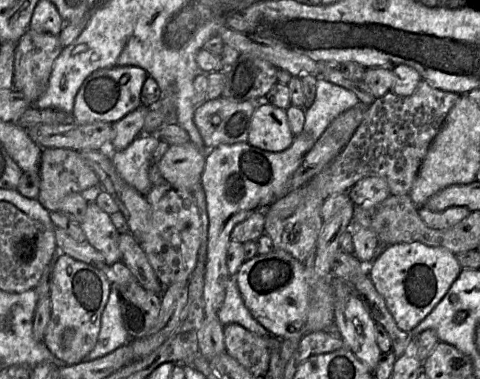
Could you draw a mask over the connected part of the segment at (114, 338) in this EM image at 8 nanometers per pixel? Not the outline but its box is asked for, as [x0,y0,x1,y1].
[85,286,130,361]

